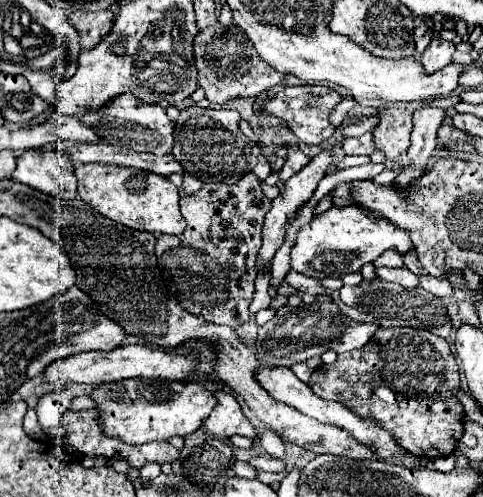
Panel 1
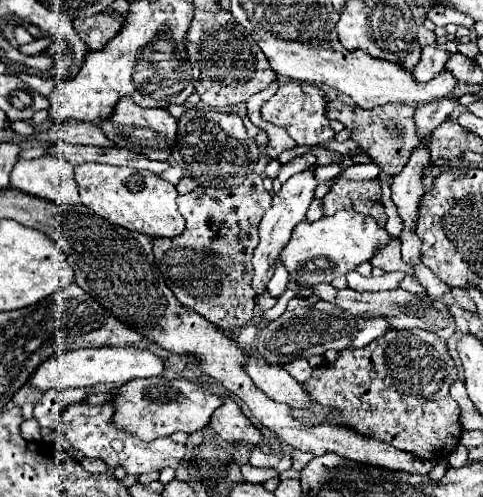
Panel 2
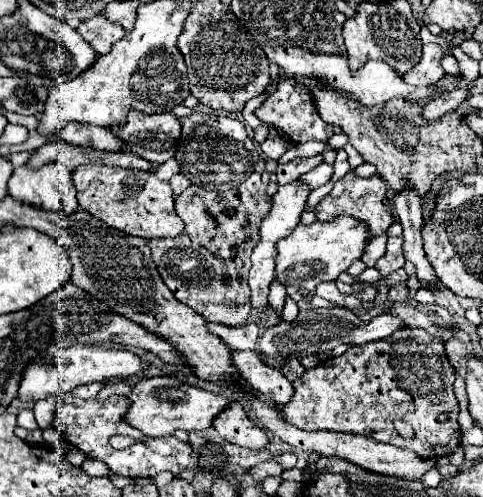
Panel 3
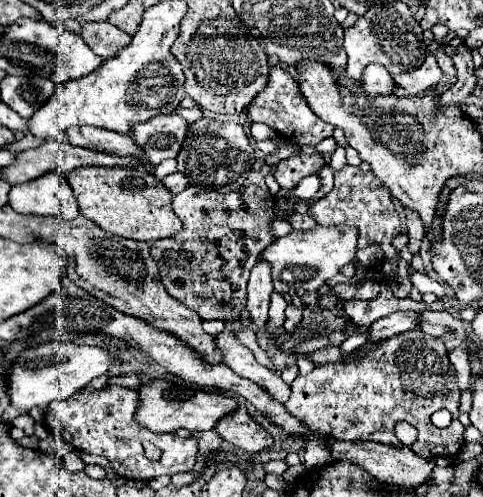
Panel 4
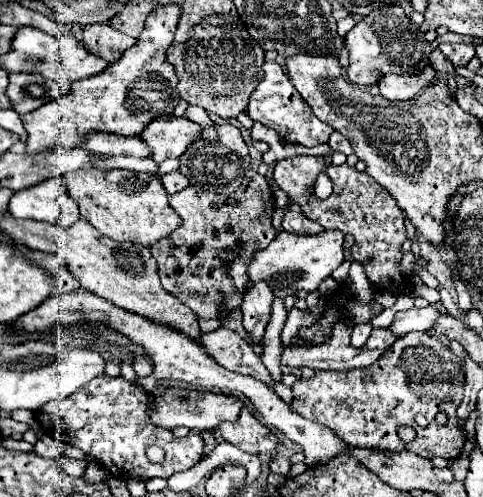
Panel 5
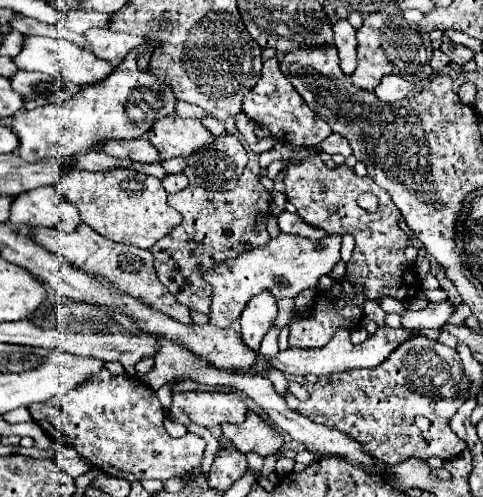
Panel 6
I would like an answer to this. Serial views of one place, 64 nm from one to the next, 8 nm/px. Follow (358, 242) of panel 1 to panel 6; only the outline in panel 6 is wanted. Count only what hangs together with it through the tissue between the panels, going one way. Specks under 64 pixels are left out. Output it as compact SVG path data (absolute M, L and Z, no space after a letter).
M278 234L266 246L254 248L234 260L216 264L204 278L212 284L214 300L210 308L210 322L218 328L228 328L244 310L246 302L262 292L270 290L278 300L286 296L298 296L302 290L314 290L322 276L330 274L340 262L340 236L328 234L322 240L310 240L296 234Z

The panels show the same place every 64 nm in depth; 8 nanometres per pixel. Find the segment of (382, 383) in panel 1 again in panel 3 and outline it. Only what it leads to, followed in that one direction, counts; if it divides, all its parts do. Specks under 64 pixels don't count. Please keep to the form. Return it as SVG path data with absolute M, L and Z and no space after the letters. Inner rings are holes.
M402 328L396 336L388 336L388 340L376 340L364 346L352 346L338 358L322 360L316 368L308 370L302 378L294 382L294 398L284 406L284 416L298 428L308 430L336 430L350 432L374 438L376 442L386 442L398 448L408 448L416 452L420 458L436 458L448 456L460 444L460 426L458 426L458 400L454 398L452 384L456 378L456 370L450 364L444 340L428 334L420 328ZM448 414L446 422L440 422L438 416ZM404 420L414 428L414 438L404 438L396 432L394 422Z

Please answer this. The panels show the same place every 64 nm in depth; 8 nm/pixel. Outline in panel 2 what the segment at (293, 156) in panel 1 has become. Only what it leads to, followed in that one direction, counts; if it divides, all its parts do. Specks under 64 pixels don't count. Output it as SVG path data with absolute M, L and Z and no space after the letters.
M312 154L296 156L296 158L292 158L290 162L286 162L286 164L280 168L278 180L284 184L290 176L294 176L294 174L298 174L298 172L306 170L306 168L308 168L308 166L312 166L312 164L316 164L316 156L312 156Z

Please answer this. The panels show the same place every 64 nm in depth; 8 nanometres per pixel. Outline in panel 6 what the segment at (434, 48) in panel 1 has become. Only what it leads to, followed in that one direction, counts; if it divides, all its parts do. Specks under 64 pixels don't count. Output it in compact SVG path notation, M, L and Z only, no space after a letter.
M388 74L384 76L384 80L380 80L380 84L374 88L374 94L382 100L382 102L396 102L402 98L408 98L412 94L414 82L402 78L402 76L394 76Z

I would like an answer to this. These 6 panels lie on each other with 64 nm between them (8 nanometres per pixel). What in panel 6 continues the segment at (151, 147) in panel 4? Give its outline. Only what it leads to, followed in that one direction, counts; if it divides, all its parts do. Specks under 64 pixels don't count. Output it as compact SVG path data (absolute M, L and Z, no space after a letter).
M166 116L156 120L148 130L148 140L160 152L160 160L190 156L202 146L210 144L214 136L196 118Z

